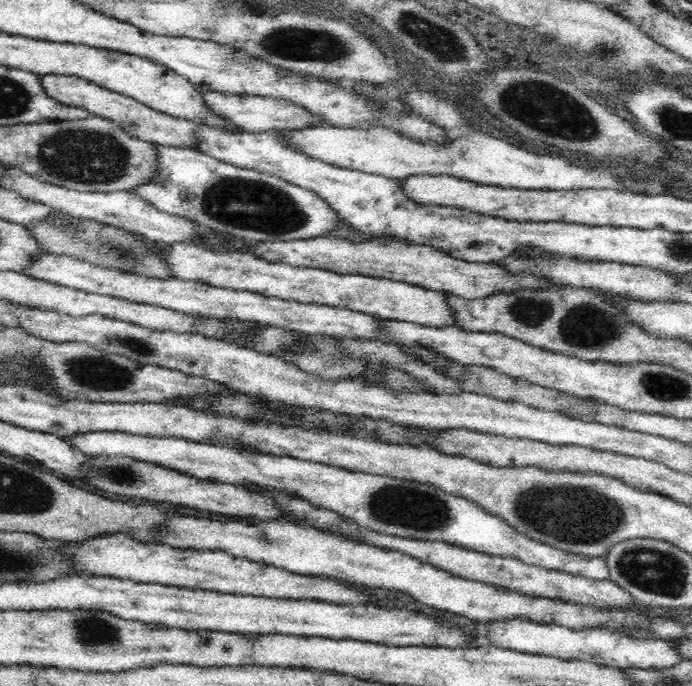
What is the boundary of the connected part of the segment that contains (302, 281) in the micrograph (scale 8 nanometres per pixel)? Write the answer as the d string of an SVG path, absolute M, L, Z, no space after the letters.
M194 243L171 245L167 256L175 278L194 280L216 287L262 293L282 300L300 303L318 303L348 308L373 315L380 320L414 322L431 328L453 326L455 320L445 296L437 291L404 282L387 280L362 274L338 273L322 268L294 266L260 259L254 253L240 251L217 252Z

